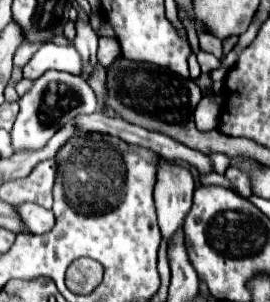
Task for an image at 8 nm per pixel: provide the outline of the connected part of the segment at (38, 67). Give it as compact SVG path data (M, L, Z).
M45 43L23 67L23 75L27 79L37 79L49 69L61 69L67 73L81 75L83 63L81 55L73 45L55 45L55 43Z

